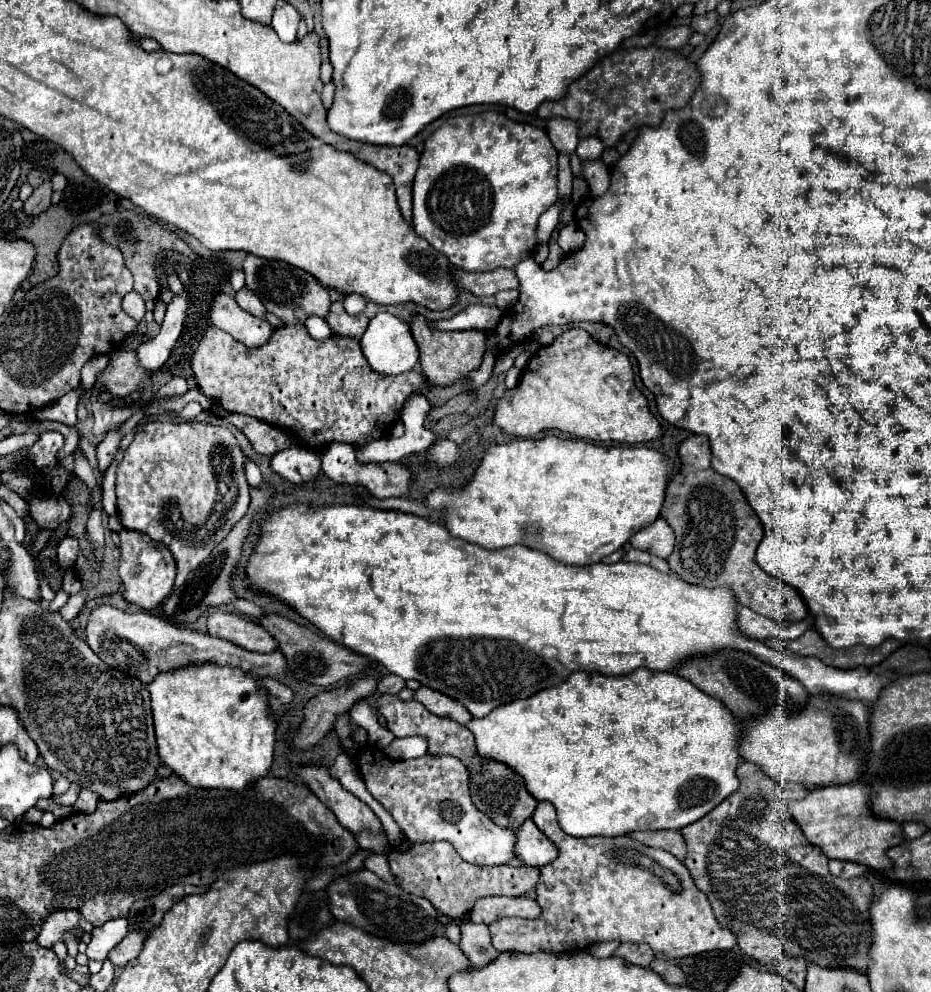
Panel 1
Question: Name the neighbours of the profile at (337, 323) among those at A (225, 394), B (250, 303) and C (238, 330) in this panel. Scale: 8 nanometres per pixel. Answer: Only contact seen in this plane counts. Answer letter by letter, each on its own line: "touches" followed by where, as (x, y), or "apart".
A: touches (346, 336)
B: apart
C: apart

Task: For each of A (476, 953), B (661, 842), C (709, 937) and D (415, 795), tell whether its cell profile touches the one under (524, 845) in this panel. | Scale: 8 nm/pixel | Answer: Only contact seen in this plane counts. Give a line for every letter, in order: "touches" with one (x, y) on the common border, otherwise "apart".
A: apart
B: apart
C: touches (549, 839)
D: touches (515, 844)

